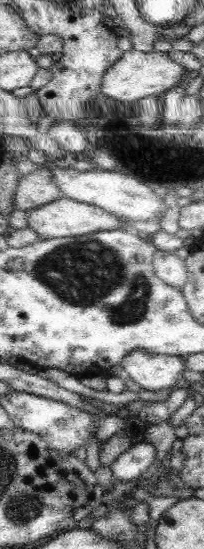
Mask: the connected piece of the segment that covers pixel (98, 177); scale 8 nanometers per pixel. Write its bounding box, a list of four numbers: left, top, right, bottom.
[48,163,165,222]

